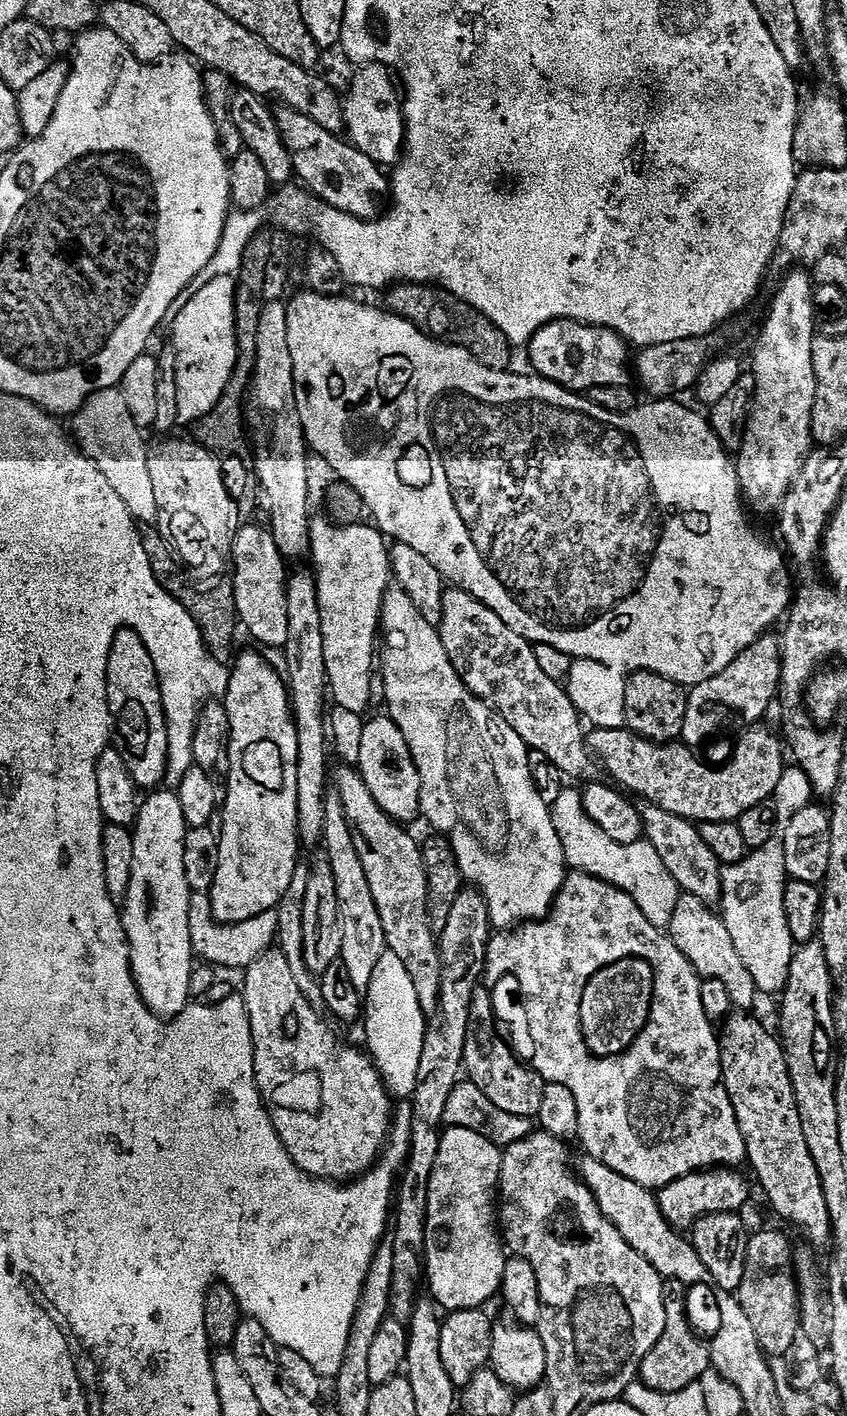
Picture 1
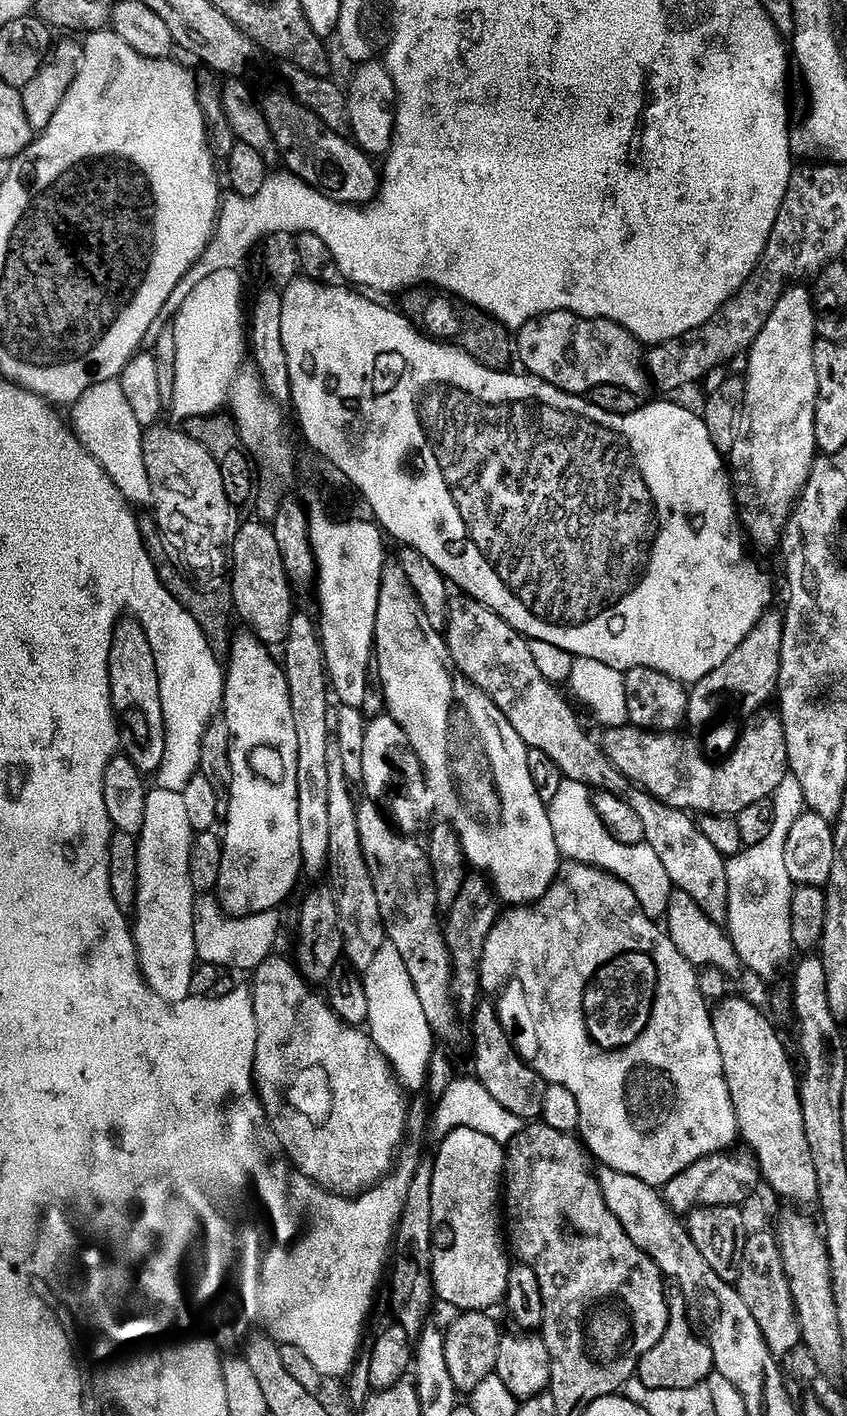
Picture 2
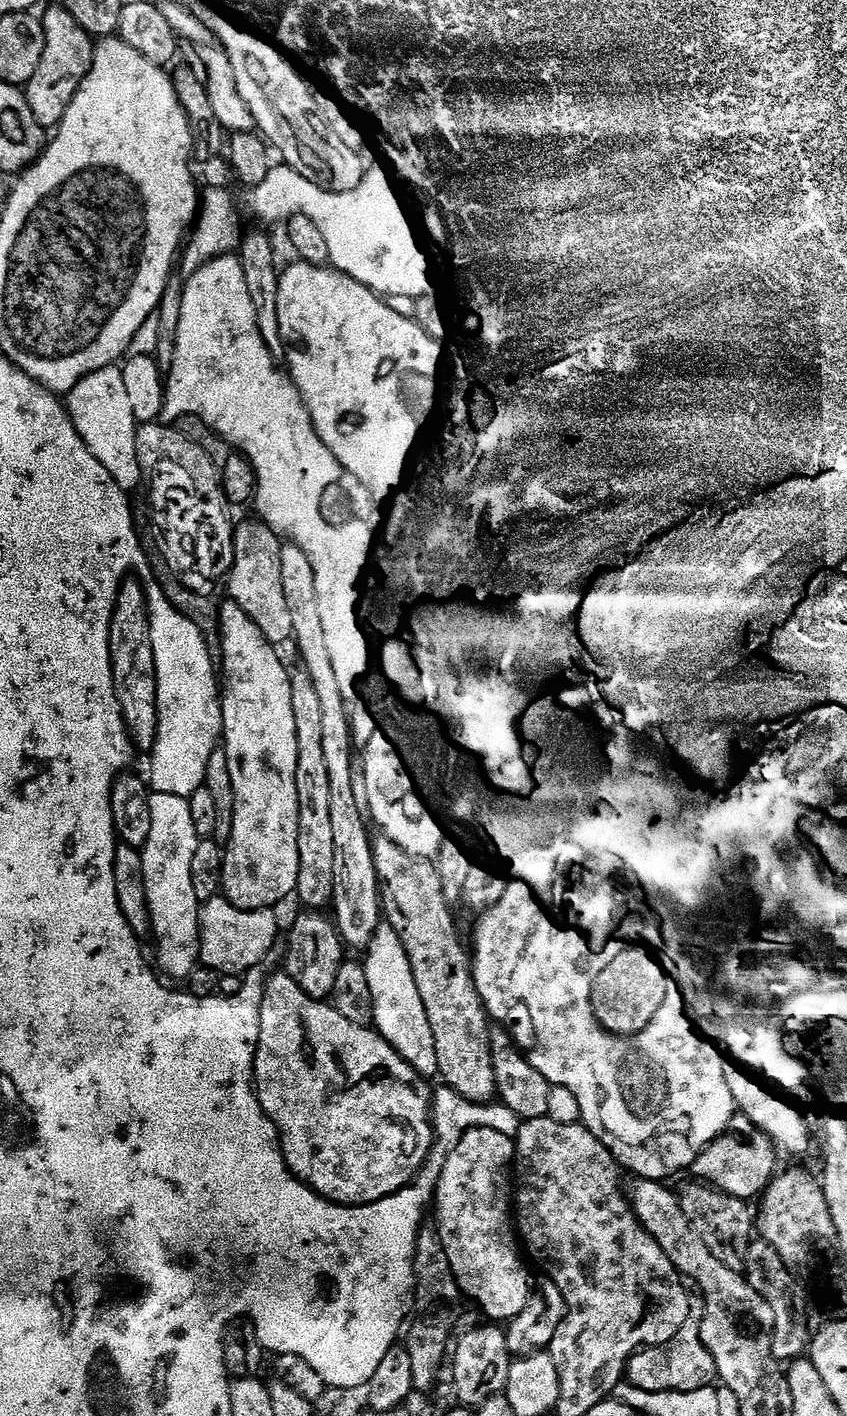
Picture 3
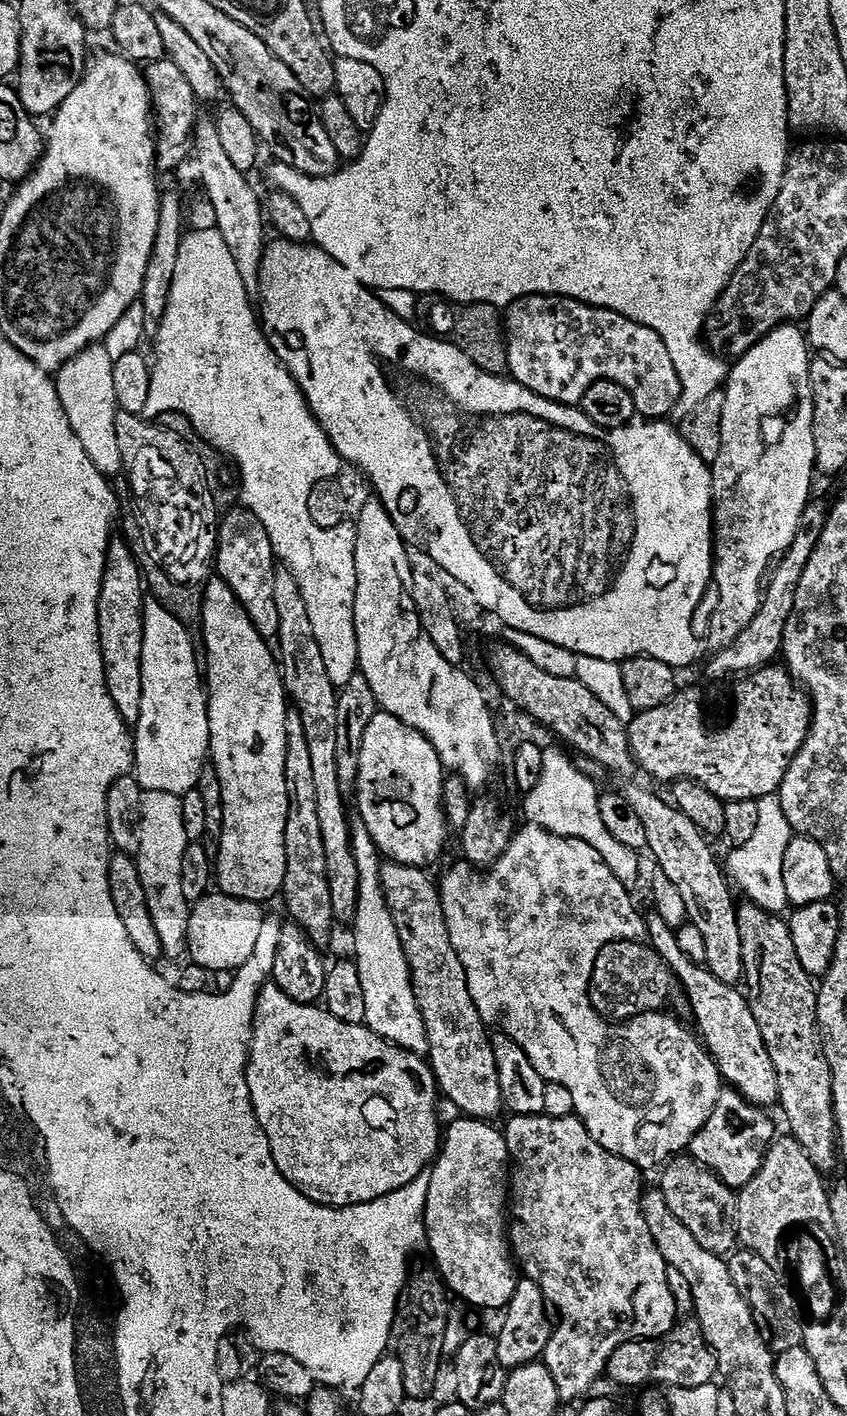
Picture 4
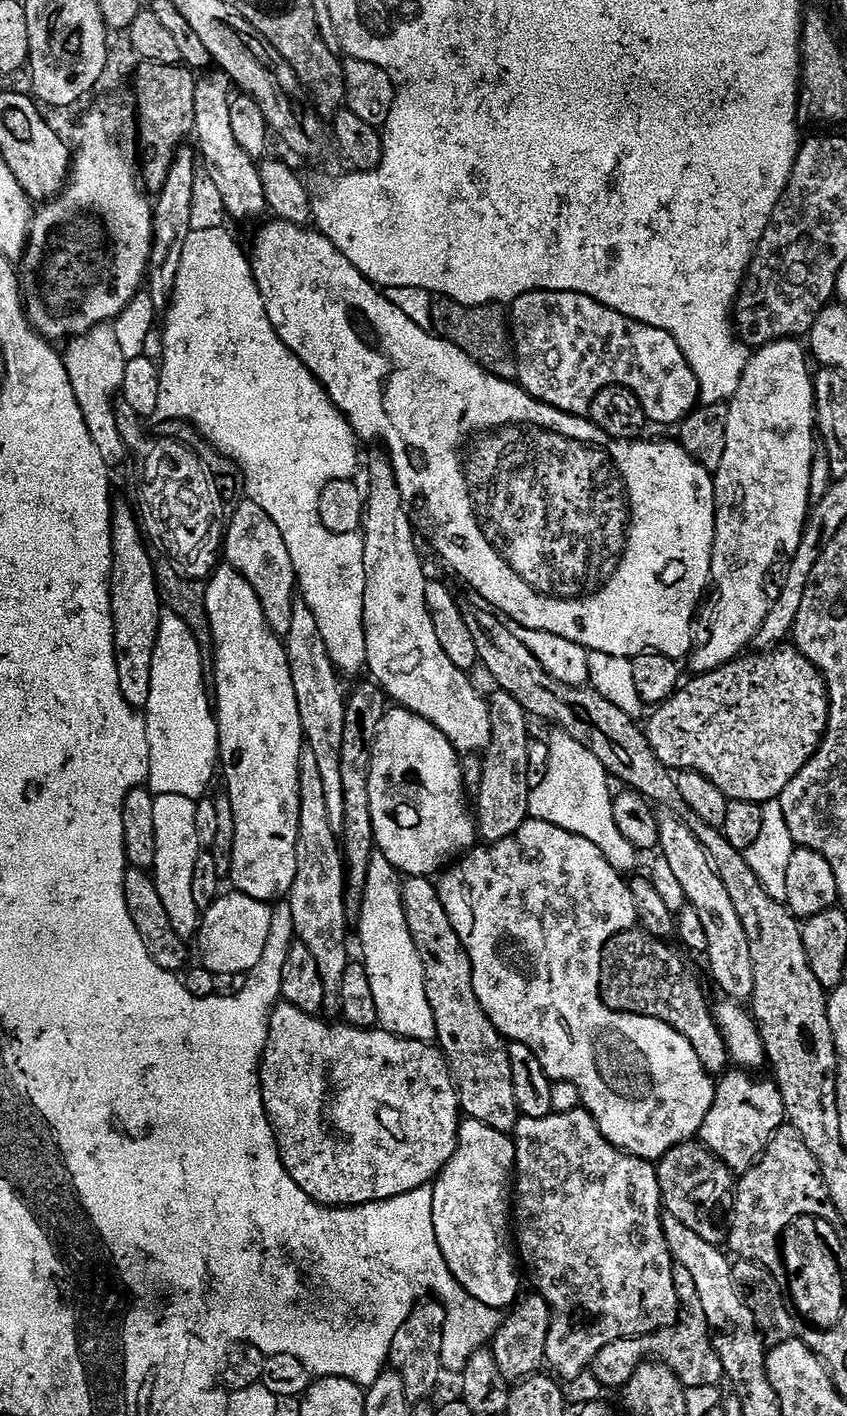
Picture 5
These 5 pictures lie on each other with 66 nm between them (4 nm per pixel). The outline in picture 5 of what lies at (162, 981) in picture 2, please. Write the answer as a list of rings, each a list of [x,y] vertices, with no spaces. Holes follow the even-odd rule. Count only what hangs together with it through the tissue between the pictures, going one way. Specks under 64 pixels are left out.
[[[162,794],[156,797],[154,802],[154,830],[156,831],[157,850],[154,854],[154,862],[150,869],[152,881],[156,884],[158,898],[162,898],[162,906],[170,914],[176,912],[197,911],[194,902],[194,866],[201,854],[200,843],[198,842],[198,826],[194,823],[196,817],[196,801],[190,798],[182,798],[182,794]]]

